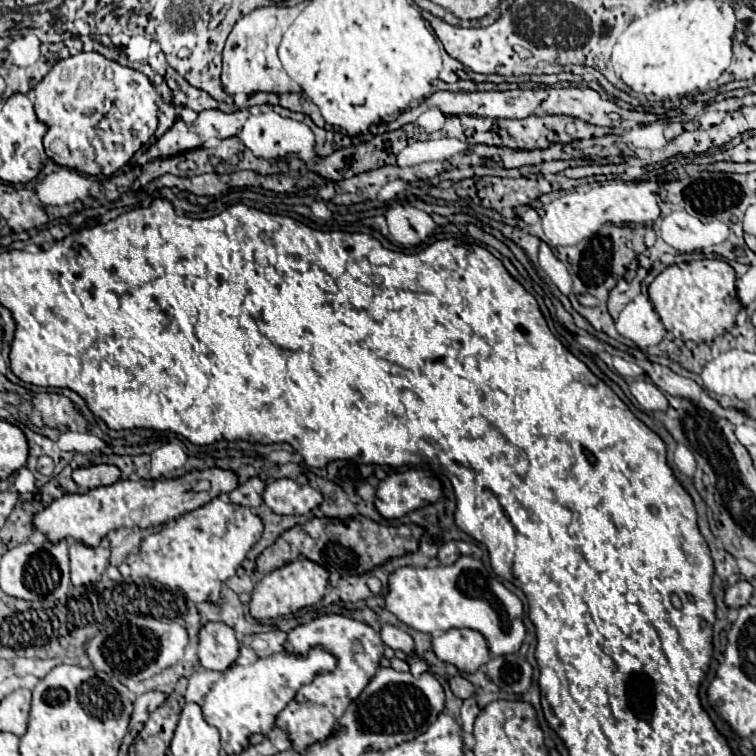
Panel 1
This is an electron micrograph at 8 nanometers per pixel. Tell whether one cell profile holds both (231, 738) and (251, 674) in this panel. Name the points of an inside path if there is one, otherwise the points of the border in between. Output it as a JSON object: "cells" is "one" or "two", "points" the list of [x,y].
{"cells":"one","points":[[234,727]]}

